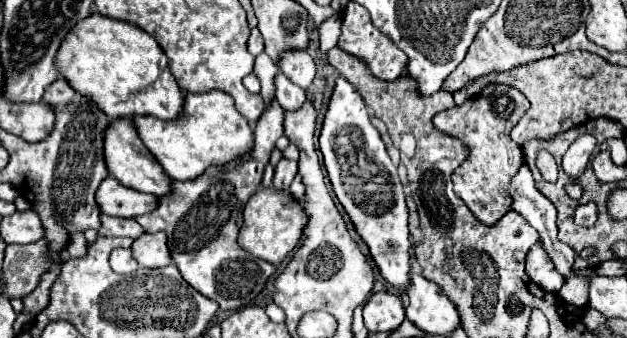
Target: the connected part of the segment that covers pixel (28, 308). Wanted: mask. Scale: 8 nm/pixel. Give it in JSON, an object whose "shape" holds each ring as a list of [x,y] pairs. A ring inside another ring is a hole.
{"shape":[[[59,266],[55,270],[51,270],[49,274],[43,274],[39,290],[33,290],[31,296],[23,298],[23,314],[33,314],[35,316],[37,312],[41,312],[47,306],[47,302],[49,302],[49,286],[55,282],[57,274],[59,274]]]}

